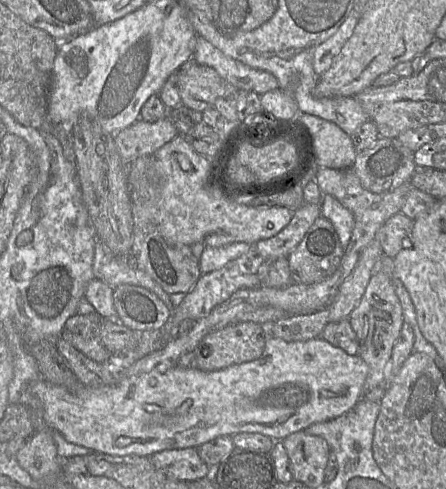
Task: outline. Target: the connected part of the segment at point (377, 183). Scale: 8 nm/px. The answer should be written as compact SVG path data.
M380 136L372 146L357 152L352 168L365 189L380 194L409 181L417 165L414 152L397 138Z

